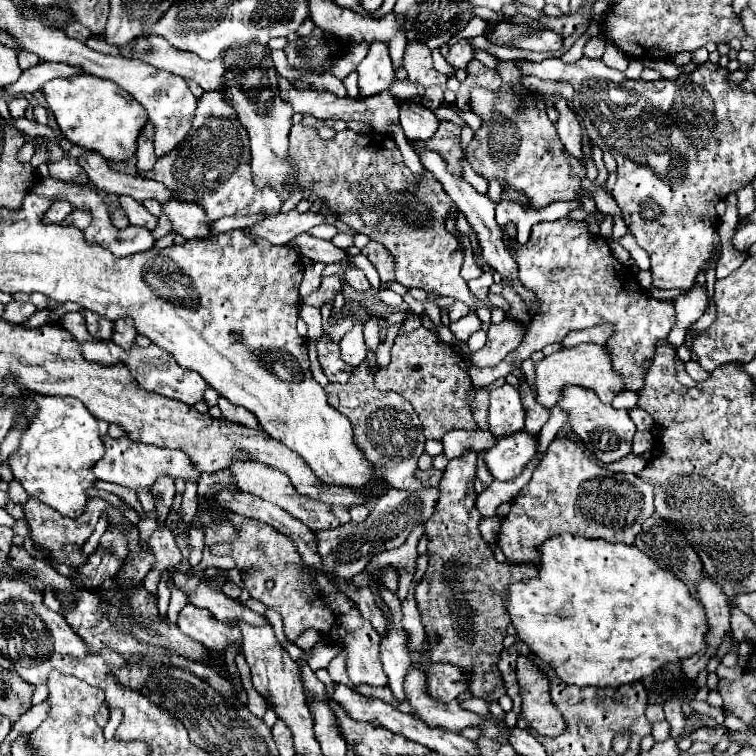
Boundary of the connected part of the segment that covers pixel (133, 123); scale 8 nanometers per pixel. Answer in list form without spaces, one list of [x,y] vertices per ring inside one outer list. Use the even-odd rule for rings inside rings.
[[[89,74],[51,80],[43,92],[59,130],[71,144],[99,152],[109,162],[123,162],[135,156],[137,138],[147,124],[147,114],[129,92],[109,80]]]

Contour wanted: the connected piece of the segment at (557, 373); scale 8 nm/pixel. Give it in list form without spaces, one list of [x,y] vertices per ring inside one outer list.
[[[579,344],[573,348],[563,348],[551,356],[545,356],[541,362],[535,364],[535,374],[537,374],[535,380],[537,402],[543,408],[553,408],[559,402],[565,386],[581,386],[593,390],[605,404],[611,404],[615,394],[623,390],[623,380],[613,372],[607,350],[603,350],[603,346],[597,344]]]

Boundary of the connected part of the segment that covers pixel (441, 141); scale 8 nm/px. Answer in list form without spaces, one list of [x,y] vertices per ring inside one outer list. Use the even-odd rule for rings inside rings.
[[[443,120],[443,122],[439,122],[437,132],[427,142],[421,142],[419,148],[439,152],[447,160],[449,172],[461,176],[463,152],[461,152],[461,146],[459,146],[459,134],[461,134],[461,128],[457,124]]]

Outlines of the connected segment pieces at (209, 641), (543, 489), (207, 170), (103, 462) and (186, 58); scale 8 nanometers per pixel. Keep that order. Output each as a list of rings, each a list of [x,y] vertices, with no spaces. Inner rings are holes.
[[[187,604],[181,610],[177,626],[183,634],[187,634],[193,640],[205,644],[207,648],[219,650],[219,652],[227,652],[227,646],[231,640],[233,642],[241,640],[239,628],[235,628],[233,624],[225,626],[223,622],[217,622],[217,618],[213,618],[213,614],[209,614],[209,610],[197,608],[193,604]]]
[[[555,438],[545,458],[533,472],[529,484],[525,484],[519,494],[511,502],[509,514],[503,518],[501,532],[497,536],[497,546],[503,550],[509,562],[523,562],[523,564],[537,564],[539,554],[537,546],[541,546],[551,534],[573,532],[587,538],[605,538],[611,544],[633,544],[635,536],[641,532],[641,524],[655,512],[653,508],[653,486],[643,482],[635,474],[613,474],[603,464],[591,460],[583,448],[569,440],[569,438]]]
[[[195,118],[191,126],[191,134],[175,148],[173,152],[165,154],[157,160],[155,168],[145,174],[145,178],[163,182],[167,188],[171,188],[183,202],[195,202],[199,204],[207,214],[209,220],[219,220],[223,216],[247,216],[247,214],[259,214],[265,212],[267,216],[273,216],[281,210],[281,198],[277,192],[265,188],[265,192],[257,192],[251,170],[249,170],[249,136],[247,130],[237,122],[237,118]]]
[[[105,436],[105,456],[95,464],[93,472],[99,480],[103,482],[111,482],[111,484],[119,484],[119,486],[127,486],[133,490],[143,490],[143,488],[151,488],[159,476],[169,476],[173,482],[183,480],[183,482],[199,482],[201,472],[193,466],[193,462],[189,462],[187,454],[181,450],[167,450],[167,448],[157,448],[157,446],[149,446],[149,444],[137,444],[137,442],[129,442],[129,438],[111,438]]]
[[[153,36],[149,38],[153,52],[137,56],[143,62],[149,62],[155,68],[173,72],[177,76],[195,80],[205,92],[207,90],[219,90],[223,88],[223,78],[225,78],[225,64],[221,58],[217,60],[201,60],[197,54],[189,54],[183,50],[177,50],[165,42],[165,38]]]

